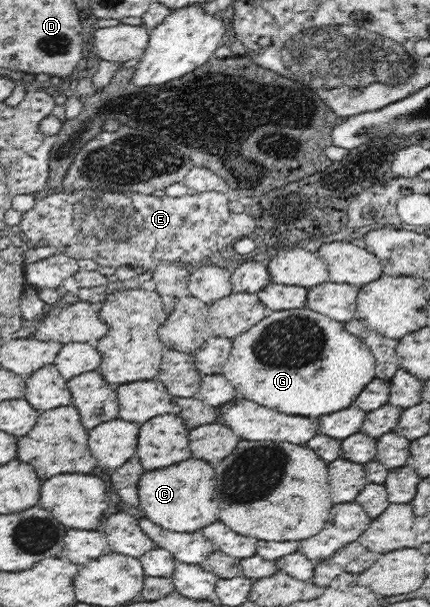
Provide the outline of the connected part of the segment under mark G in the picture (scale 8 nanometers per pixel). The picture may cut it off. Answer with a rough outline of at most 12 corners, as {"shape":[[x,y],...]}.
{"shape":[[307,307],[231,340],[244,398],[316,419],[347,409],[376,359]]}

